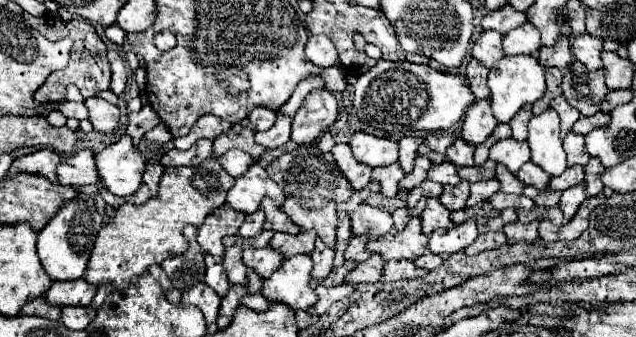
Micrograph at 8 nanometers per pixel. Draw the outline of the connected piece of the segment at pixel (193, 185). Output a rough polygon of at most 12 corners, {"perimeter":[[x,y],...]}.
{"perimeter":[[215,162],[167,168],[97,234],[83,280],[127,288],[225,204]]}

